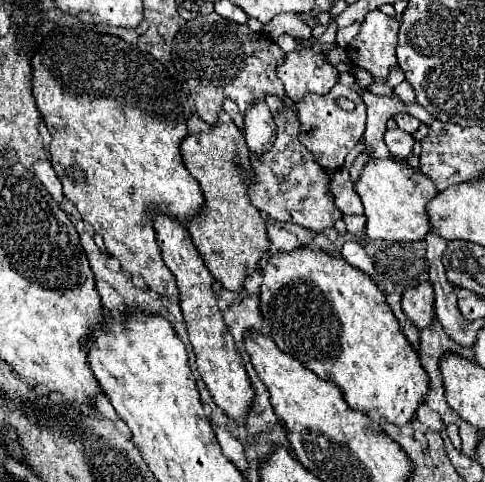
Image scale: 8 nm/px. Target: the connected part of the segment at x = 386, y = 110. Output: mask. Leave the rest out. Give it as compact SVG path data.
M355 86L355 90L361 94L361 98L365 100L365 106L367 106L367 126L365 126L365 134L363 134L363 144L365 144L365 152L369 154L369 158L371 158L371 160L373 160L373 158L393 158L393 160L397 160L397 162L401 162L401 164L410 166L407 160L395 158L395 156L389 154L389 150L387 150L385 142L383 142L383 134L385 134L385 124L387 124L387 120L393 118L393 116L399 114L399 112L405 112L405 110L411 110L411 114L413 114L417 120L421 120L423 124L427 124L427 126L429 126L431 122L435 122L437 118L429 116L427 110L421 108L421 106L417 106L417 104L403 104L395 94L393 94L393 96L375 96L375 94L367 92L367 90L361 90L359 86Z

